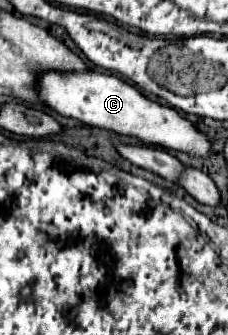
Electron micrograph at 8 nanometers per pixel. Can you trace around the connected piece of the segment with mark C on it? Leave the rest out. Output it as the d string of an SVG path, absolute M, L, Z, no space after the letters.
M87 71L87 73L45 73L39 79L41 99L65 117L73 117L85 125L113 131L117 135L135 137L143 145L163 147L167 151L181 151L189 157L207 159L211 155L211 139L201 133L191 121L181 117L173 107L151 101L139 93L133 85L121 81L115 75Z

